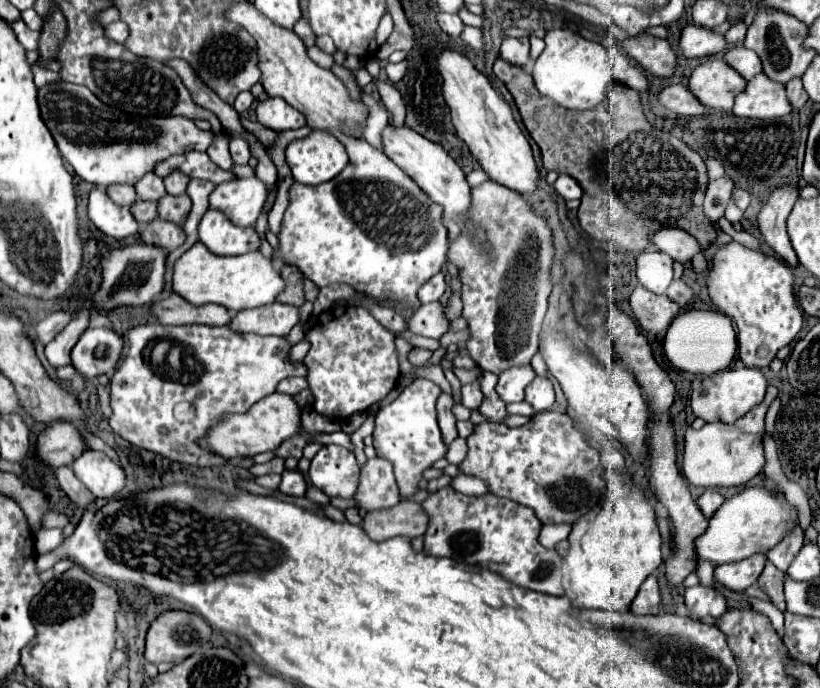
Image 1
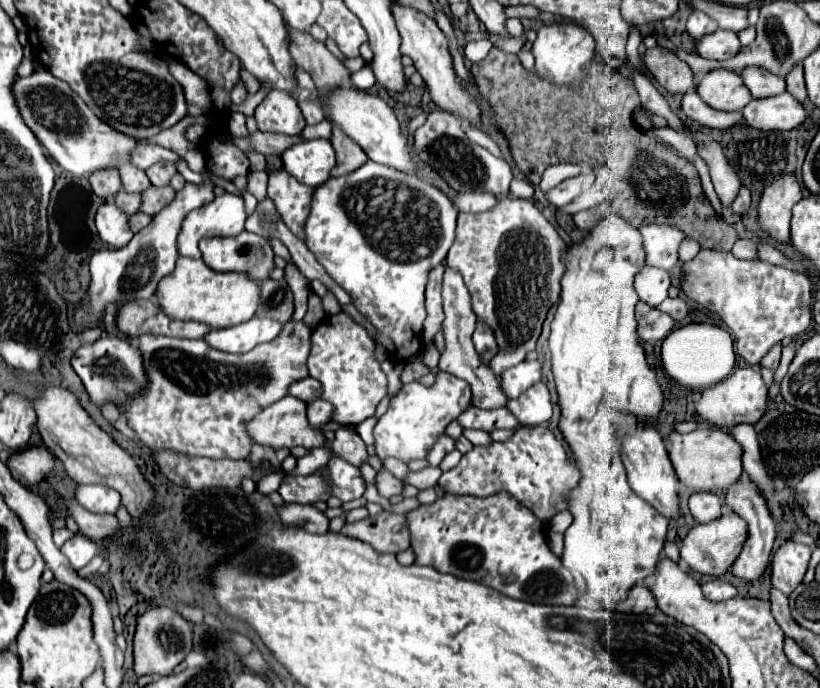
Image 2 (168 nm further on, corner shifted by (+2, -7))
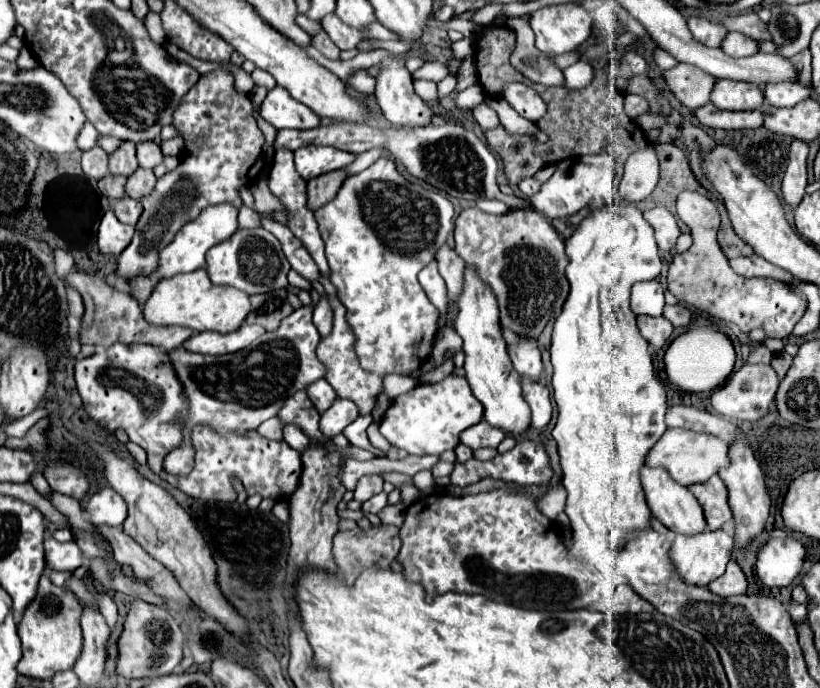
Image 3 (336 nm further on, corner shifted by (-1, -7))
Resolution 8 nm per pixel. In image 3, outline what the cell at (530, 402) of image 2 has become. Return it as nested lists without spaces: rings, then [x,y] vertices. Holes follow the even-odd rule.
[[[523,383],[523,399],[531,407],[531,427],[543,429],[553,415],[549,389],[541,383]]]

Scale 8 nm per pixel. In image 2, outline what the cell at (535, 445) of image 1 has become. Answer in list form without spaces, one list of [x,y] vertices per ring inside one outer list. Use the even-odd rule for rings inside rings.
[[[544,425],[538,427],[518,427],[514,435],[504,441],[492,441],[490,447],[474,447],[470,453],[462,455],[460,463],[442,473],[438,485],[446,493],[456,495],[480,495],[488,497],[504,489],[514,495],[522,505],[534,511],[542,521],[550,521],[558,511],[566,509],[566,495],[580,481],[580,471],[564,451],[560,439],[556,439]]]

